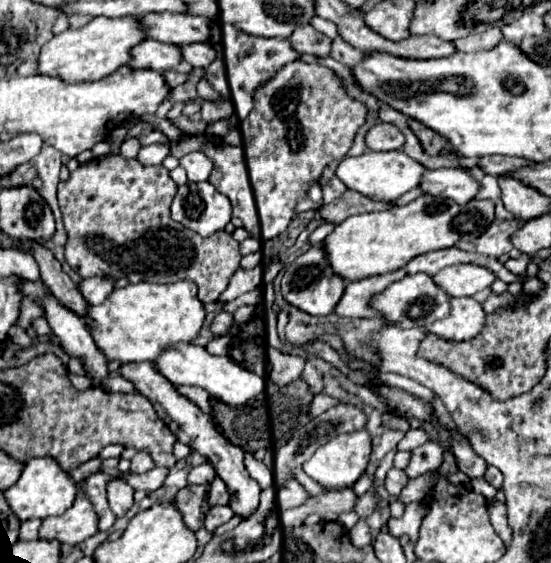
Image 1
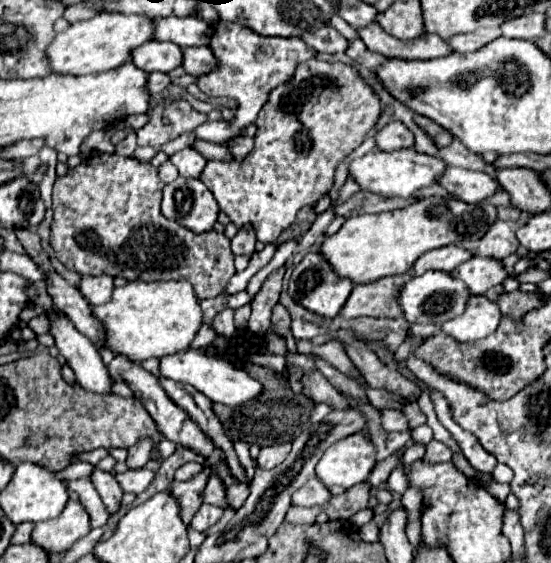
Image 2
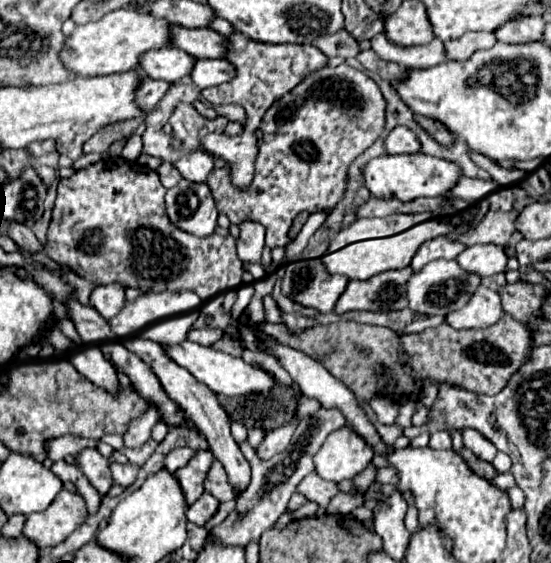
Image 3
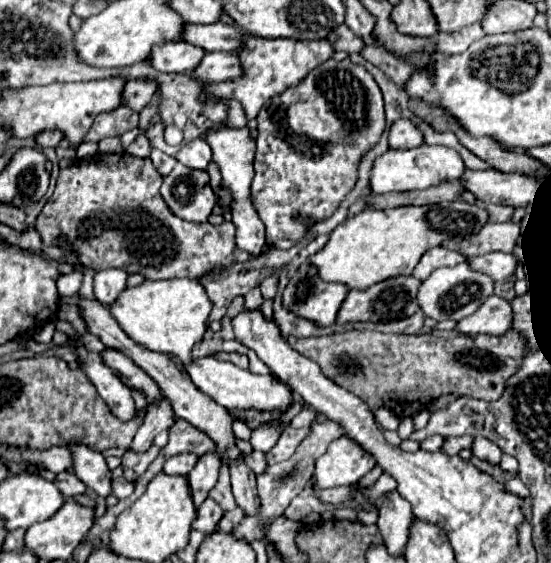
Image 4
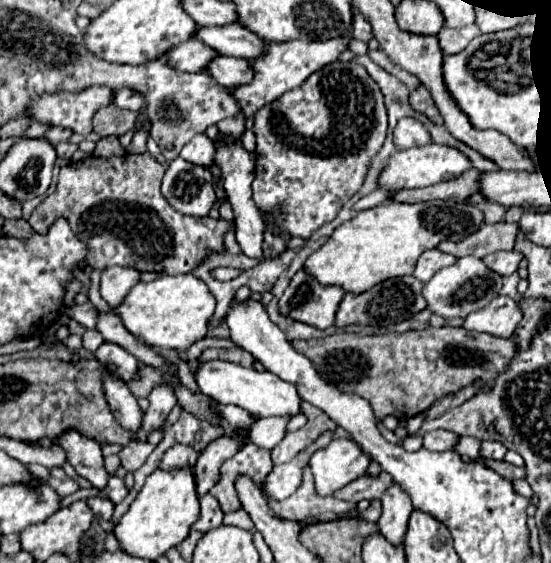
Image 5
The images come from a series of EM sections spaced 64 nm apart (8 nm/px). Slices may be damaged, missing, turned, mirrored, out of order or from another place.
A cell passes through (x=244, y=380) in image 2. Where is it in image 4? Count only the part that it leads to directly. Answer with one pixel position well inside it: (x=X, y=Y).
(x=232, y=387)

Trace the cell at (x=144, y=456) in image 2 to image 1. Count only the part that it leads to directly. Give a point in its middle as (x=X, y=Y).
(x=142, y=463)

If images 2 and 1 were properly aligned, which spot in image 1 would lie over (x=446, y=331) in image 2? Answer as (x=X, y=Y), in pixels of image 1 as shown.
(x=438, y=332)

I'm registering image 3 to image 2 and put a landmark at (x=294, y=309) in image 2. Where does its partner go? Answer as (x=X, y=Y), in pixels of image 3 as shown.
(x=290, y=300)

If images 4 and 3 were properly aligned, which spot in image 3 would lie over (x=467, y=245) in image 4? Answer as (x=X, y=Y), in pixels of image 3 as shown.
(x=463, y=236)

